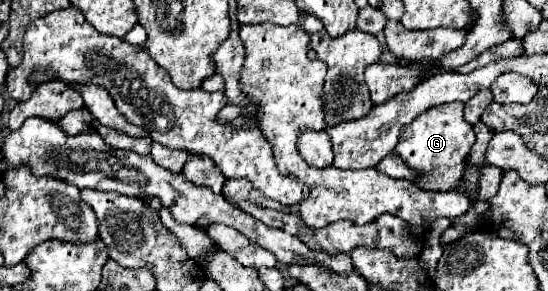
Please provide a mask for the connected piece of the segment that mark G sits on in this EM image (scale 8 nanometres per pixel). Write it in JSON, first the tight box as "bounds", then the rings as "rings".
{"bounds":[395,102,475,190],"rings":[[[451,102],[451,104],[441,104],[435,108],[429,108],[427,112],[419,114],[411,124],[407,124],[401,130],[401,138],[395,146],[395,152],[403,158],[403,162],[409,168],[421,170],[421,172],[431,172],[431,180],[417,182],[419,188],[423,190],[453,190],[455,180],[463,174],[465,168],[465,158],[475,142],[473,126],[463,118],[463,104],[461,102]]]}

